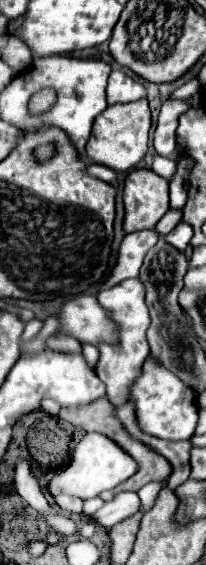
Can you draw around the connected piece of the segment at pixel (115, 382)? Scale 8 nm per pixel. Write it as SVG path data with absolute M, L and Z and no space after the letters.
M127 278L123 282L119 282L117 286L99 292L97 302L105 308L109 320L117 326L117 342L115 344L103 342L97 346L99 360L95 364L95 374L107 386L107 396L109 396L111 404L121 406L127 402L133 378L137 378L141 374L143 360L149 356L149 344L145 340L145 332L147 332L151 320L149 320L149 310L145 304L145 286L141 284L139 278Z

